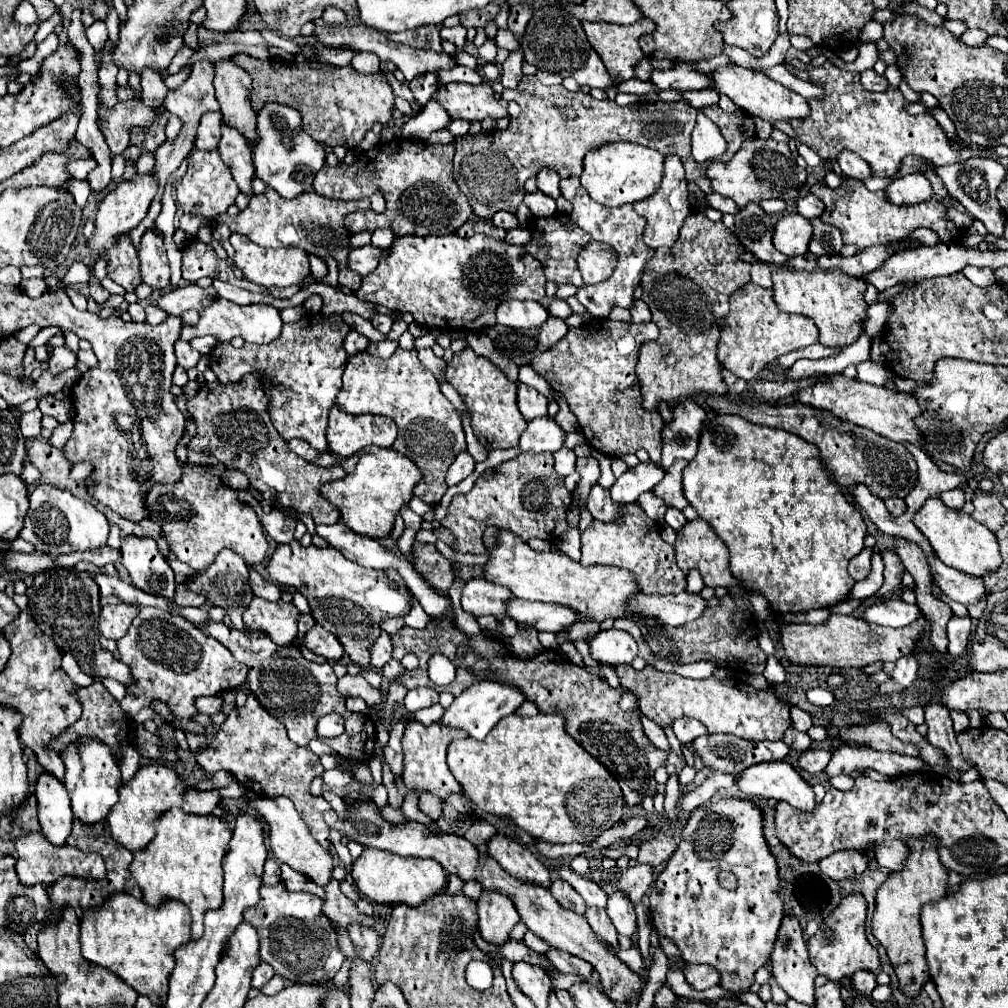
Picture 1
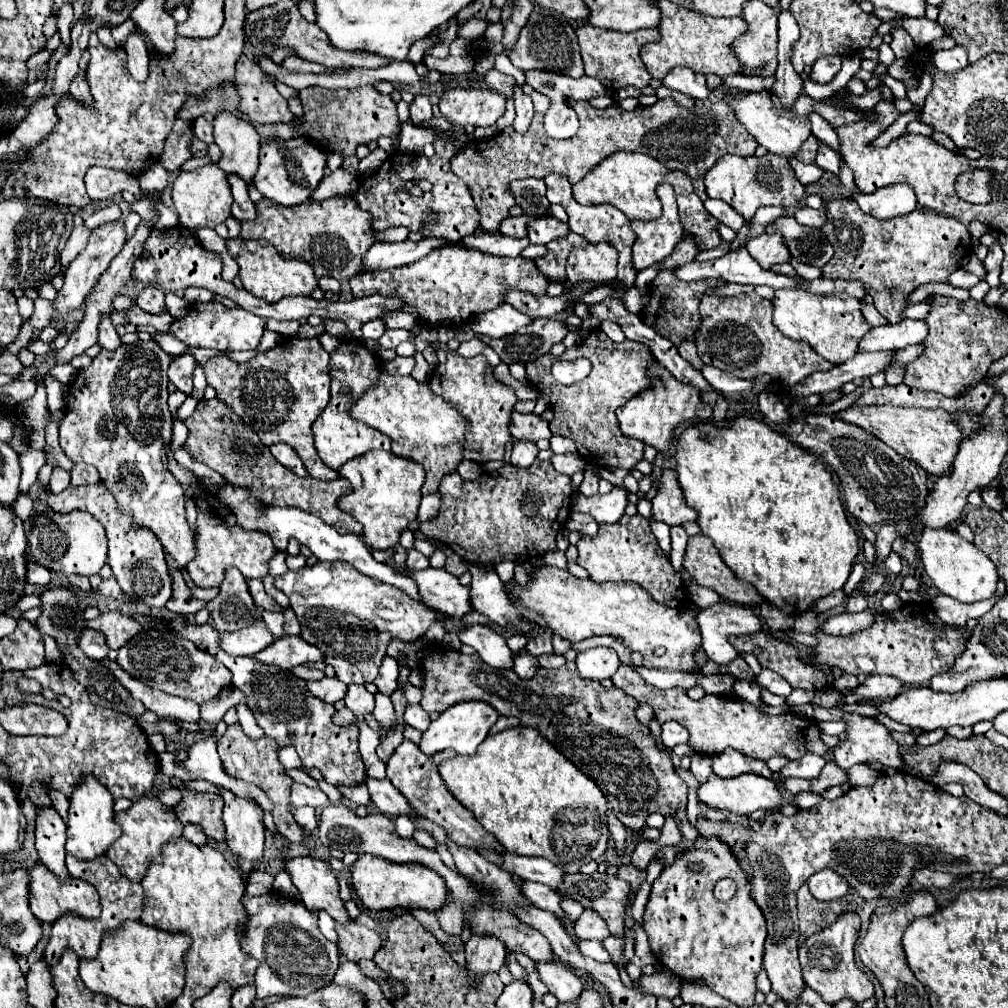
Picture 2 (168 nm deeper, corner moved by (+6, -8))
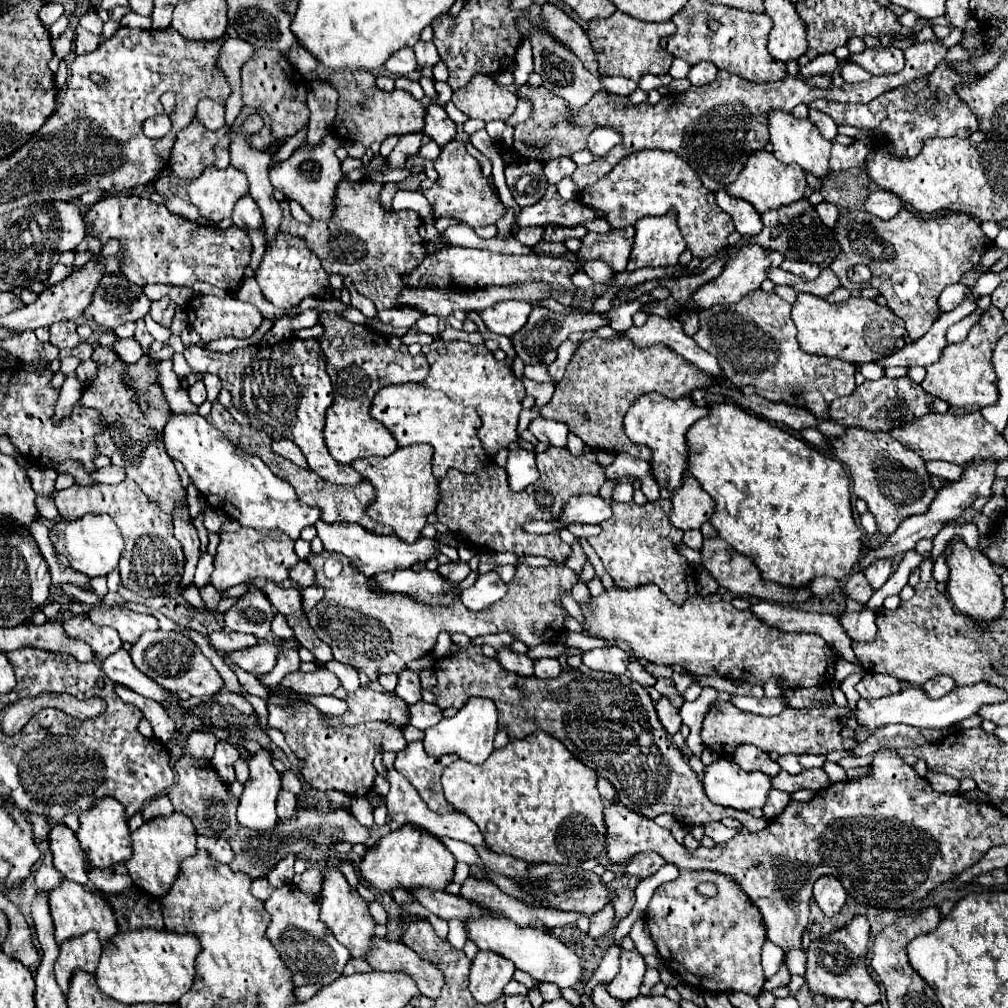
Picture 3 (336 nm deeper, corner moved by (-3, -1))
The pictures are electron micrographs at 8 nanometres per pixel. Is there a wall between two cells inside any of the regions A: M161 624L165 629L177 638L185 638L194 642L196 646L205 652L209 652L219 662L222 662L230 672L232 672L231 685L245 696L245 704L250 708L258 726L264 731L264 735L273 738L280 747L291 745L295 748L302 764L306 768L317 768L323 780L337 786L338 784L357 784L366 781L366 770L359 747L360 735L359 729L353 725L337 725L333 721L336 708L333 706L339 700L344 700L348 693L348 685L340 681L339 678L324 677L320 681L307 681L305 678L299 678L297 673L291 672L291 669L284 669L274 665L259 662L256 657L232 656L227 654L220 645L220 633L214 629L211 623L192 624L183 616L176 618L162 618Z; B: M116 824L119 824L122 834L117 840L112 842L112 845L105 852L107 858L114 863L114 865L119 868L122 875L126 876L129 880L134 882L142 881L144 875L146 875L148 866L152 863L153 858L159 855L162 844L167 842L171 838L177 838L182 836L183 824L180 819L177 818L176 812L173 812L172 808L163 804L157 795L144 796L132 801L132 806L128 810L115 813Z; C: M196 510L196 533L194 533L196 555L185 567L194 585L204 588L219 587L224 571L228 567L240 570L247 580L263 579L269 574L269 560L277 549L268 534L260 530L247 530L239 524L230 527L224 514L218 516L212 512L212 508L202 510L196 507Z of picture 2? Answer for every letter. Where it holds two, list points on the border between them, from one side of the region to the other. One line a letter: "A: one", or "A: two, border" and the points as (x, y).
A: two, border (307, 681), (307, 688), (313, 694), (332, 705)
B: one
C: one

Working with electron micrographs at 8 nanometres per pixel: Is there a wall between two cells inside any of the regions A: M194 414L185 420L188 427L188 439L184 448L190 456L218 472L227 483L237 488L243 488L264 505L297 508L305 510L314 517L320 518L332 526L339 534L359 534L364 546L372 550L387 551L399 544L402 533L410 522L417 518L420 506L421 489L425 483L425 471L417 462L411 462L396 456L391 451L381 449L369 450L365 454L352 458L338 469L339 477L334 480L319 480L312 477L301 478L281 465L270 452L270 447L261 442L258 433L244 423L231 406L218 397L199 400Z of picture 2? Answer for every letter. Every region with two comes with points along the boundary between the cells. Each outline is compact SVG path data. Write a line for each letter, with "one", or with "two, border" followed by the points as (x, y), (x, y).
A: two, border (339, 477), (342, 476), (349, 482), (350, 490), (335, 503), (360, 525), (359, 534)

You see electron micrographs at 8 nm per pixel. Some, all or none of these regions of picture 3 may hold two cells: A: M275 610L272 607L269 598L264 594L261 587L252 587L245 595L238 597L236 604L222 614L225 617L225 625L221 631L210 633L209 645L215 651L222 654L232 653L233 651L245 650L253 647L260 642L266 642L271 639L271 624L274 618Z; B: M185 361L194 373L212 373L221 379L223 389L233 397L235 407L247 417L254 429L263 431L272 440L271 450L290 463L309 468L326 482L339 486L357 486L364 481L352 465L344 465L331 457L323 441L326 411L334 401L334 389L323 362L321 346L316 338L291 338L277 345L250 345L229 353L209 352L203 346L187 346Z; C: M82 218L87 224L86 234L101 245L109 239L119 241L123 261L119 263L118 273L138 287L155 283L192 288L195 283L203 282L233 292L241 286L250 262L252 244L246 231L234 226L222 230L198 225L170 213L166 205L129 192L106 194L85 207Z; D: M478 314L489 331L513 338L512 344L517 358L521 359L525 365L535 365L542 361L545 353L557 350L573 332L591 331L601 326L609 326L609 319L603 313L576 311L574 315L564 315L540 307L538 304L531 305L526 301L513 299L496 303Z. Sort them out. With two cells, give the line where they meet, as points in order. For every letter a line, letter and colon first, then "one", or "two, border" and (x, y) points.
A: two, border (224, 628), (252, 634), (260, 641)
B: two, border (272, 440), (278, 438), (290, 439), (300, 450), (308, 467)
C: one
D: two, border (534, 305), (524, 324), (511, 336)

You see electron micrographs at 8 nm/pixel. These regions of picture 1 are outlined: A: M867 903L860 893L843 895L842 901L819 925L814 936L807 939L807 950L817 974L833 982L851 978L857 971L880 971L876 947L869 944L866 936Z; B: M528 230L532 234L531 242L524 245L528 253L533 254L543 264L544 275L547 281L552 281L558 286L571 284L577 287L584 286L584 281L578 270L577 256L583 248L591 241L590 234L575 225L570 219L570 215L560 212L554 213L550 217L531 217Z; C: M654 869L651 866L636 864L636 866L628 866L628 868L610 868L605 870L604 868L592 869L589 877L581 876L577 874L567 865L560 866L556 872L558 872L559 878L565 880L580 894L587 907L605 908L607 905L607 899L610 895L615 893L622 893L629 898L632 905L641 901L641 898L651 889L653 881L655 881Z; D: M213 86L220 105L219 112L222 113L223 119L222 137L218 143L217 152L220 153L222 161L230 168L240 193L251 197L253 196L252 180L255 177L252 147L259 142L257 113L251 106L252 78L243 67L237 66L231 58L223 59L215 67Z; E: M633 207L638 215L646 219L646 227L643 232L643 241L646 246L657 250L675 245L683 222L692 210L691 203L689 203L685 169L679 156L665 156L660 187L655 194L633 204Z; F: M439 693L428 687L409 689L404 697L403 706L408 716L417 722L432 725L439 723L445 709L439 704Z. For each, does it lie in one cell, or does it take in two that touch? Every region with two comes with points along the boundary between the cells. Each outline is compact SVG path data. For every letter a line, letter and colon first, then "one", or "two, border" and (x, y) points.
A: one
B: one
C: two, border (588, 877), (599, 886), (608, 897)
D: two, border (223, 123), (232, 126), (251, 147)
E: one
F: two, border (437, 703), (420, 708), (411, 716)

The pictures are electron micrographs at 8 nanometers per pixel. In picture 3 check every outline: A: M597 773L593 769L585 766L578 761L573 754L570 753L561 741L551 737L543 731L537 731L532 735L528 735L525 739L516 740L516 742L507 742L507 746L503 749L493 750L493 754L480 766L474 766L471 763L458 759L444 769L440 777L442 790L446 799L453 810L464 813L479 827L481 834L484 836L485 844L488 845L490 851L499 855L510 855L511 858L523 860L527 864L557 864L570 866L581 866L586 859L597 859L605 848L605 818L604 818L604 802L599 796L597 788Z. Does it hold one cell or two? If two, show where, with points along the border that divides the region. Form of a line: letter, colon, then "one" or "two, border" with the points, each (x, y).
A: one

